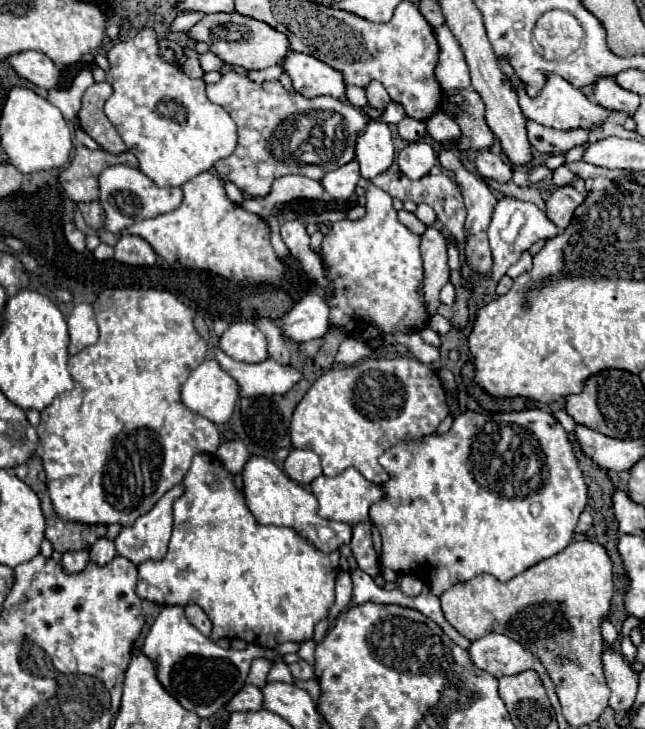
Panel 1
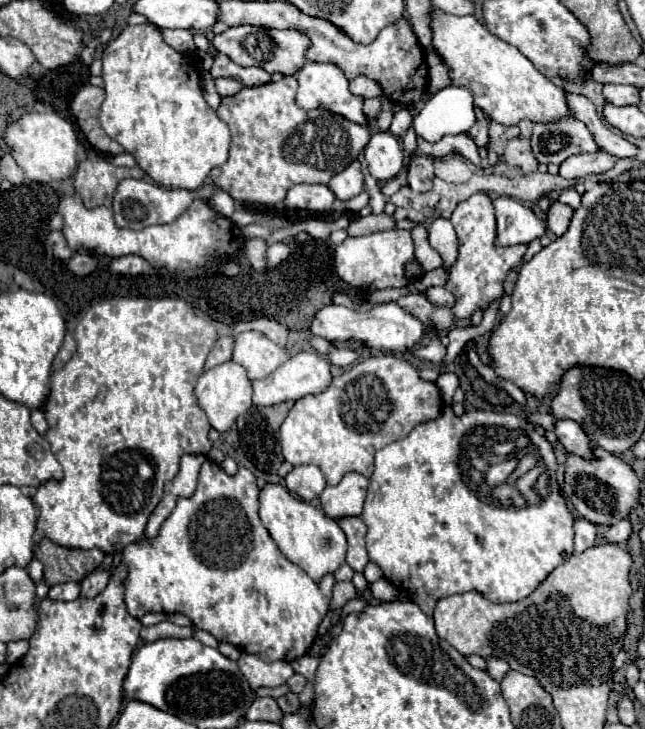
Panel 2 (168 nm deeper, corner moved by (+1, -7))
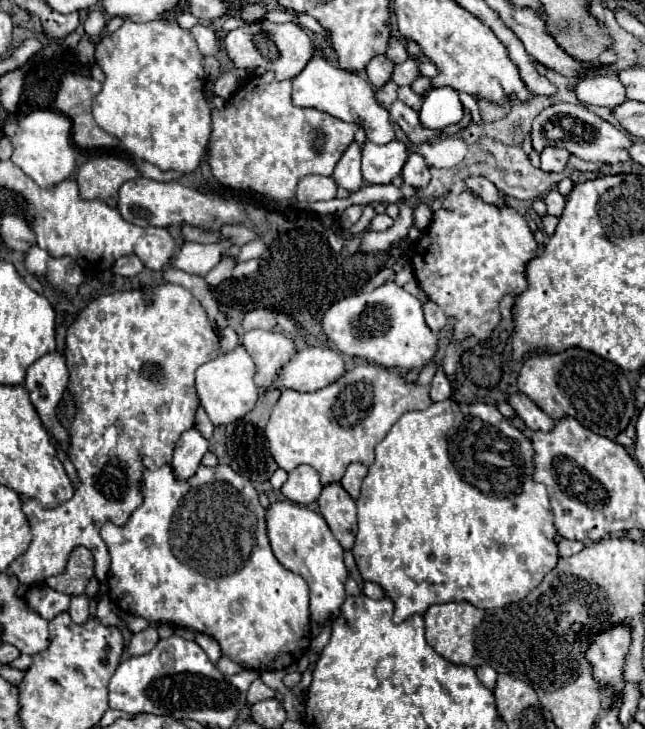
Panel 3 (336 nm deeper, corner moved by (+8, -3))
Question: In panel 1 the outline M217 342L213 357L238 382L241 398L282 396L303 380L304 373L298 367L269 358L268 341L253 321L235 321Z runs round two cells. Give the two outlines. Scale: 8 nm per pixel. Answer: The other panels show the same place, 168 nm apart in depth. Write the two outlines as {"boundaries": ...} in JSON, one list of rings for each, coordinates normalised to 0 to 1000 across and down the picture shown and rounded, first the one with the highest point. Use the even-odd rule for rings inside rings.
{"boundaries":[[[[364,440],[336,469],[363,495],[394,499],[417,491],[416,468],[392,440]]],[[[338,475],[332,479],[330,490],[369,524],[374,546],[437,543],[471,517],[471,512],[453,499],[431,498],[420,491],[405,498],[374,498],[353,490]]]]}

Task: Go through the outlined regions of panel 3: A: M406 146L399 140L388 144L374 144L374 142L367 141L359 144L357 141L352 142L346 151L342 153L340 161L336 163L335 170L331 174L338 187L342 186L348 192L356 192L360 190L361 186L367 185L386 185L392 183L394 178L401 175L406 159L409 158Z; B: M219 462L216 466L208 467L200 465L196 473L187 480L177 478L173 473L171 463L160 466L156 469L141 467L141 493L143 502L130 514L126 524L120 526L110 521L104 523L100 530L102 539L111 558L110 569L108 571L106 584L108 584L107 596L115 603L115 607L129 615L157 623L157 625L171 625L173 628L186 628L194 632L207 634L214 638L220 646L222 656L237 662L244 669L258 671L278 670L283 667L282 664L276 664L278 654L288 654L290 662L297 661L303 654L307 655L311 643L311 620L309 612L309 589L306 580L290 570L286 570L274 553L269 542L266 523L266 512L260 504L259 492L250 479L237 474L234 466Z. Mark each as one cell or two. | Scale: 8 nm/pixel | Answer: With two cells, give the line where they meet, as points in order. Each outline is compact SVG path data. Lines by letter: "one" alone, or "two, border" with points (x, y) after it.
A: two, border (363, 144), (360, 172), (364, 183)
B: one

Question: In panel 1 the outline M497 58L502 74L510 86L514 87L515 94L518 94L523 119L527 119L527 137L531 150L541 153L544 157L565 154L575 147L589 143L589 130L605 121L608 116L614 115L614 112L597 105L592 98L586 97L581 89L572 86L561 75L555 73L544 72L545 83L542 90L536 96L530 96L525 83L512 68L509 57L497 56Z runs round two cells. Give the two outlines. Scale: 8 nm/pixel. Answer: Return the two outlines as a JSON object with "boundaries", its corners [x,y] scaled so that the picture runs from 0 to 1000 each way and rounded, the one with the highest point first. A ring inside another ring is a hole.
{"boundaries":[[[[771,77],[771,80],[778,102],[783,103],[791,118],[797,119],[798,129],[803,129],[811,163],[867,178],[898,176],[916,178],[921,171],[927,171],[933,166],[938,166],[943,159],[952,158],[952,154],[926,144],[918,134],[909,133],[901,122],[887,118],[870,103],[862,103],[860,100],[843,99],[845,114],[840,118],[840,123],[831,132],[822,132],[814,114],[800,103],[798,95],[794,93],[789,78]]],[[[817,165],[816,174],[823,206],[839,210],[843,215],[876,211],[891,202],[913,196],[913,178],[907,176],[867,178],[823,165]]]]}

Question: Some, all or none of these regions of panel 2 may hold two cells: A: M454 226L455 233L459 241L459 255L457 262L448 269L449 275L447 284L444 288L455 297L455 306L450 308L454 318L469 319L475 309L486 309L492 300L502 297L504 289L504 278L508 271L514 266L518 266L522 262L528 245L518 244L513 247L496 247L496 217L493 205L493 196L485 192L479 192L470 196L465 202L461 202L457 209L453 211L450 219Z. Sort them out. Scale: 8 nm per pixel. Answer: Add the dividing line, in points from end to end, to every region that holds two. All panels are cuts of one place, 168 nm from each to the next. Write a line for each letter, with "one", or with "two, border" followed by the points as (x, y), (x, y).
A: one

